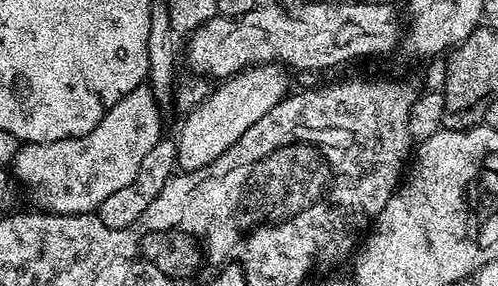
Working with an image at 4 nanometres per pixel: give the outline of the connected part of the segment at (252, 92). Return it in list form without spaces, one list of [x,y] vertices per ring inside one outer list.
[[[258,63],[238,71],[227,79],[220,80],[217,87],[208,92],[196,107],[188,108],[185,120],[181,123],[181,132],[175,135],[177,145],[177,167],[181,171],[203,169],[215,161],[215,157],[223,157],[259,117],[271,113],[279,101],[290,94],[290,72],[284,66],[272,63]]]

